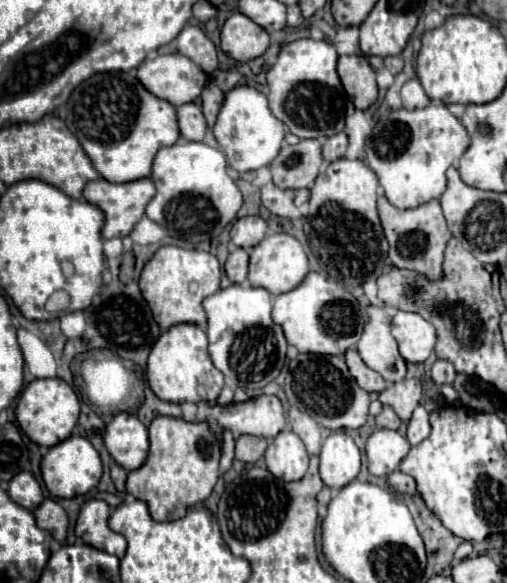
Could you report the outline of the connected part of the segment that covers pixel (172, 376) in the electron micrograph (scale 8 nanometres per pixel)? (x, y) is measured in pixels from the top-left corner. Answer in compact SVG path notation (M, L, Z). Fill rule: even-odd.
M189 323L173 325L167 331L163 331L159 339L155 341L149 353L149 359L147 359L147 383L151 391L163 401L171 401L171 403L209 401L213 403L223 389L223 373L217 371L211 363L205 331Z

